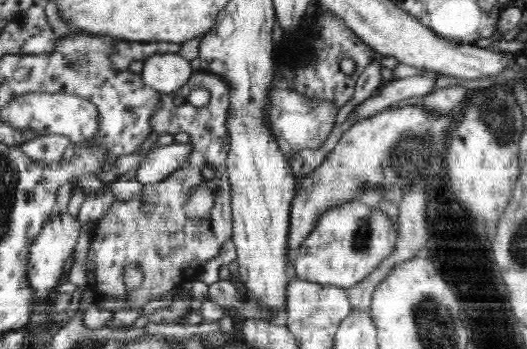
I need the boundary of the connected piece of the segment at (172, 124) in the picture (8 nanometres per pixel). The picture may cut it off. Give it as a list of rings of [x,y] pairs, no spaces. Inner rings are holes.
[[[198,73],[191,75],[191,78],[176,91],[170,93],[160,93],[159,108],[151,115],[150,125],[152,131],[158,136],[163,134],[175,135],[178,132],[187,132],[190,136],[192,144],[191,152],[186,161],[175,171],[172,172],[165,180],[156,182],[155,184],[143,185],[143,192],[139,200],[113,200],[113,204],[103,214],[102,219],[94,228],[91,246],[89,250],[89,262],[91,262],[91,270],[95,272],[95,256],[97,256],[97,266],[99,266],[99,284],[107,282],[107,288],[103,290],[107,296],[119,296],[117,300],[124,300],[130,306],[129,308],[142,308],[143,305],[152,300],[159,300],[162,296],[176,288],[188,287],[191,282],[201,276],[208,260],[214,259],[219,255],[221,247],[225,242],[233,237],[232,210],[231,210],[231,183],[229,183],[229,171],[227,171],[227,152],[229,152],[231,135],[227,129],[227,118],[229,116],[229,85],[217,75],[211,73]],[[197,88],[205,88],[209,90],[210,100],[202,107],[191,105],[187,99],[186,103],[180,106],[175,105],[175,98],[188,98],[189,92]],[[212,166],[215,171],[215,177],[211,180],[205,180],[201,175],[201,170]],[[206,184],[208,190],[214,195],[213,206],[203,218],[192,220],[183,210],[183,202],[187,202],[189,194],[195,190],[195,186]],[[152,204],[153,210],[149,215],[141,212],[141,205]],[[129,264],[137,264],[143,271],[143,283],[133,291],[125,289],[123,283],[123,271],[125,266]]]

